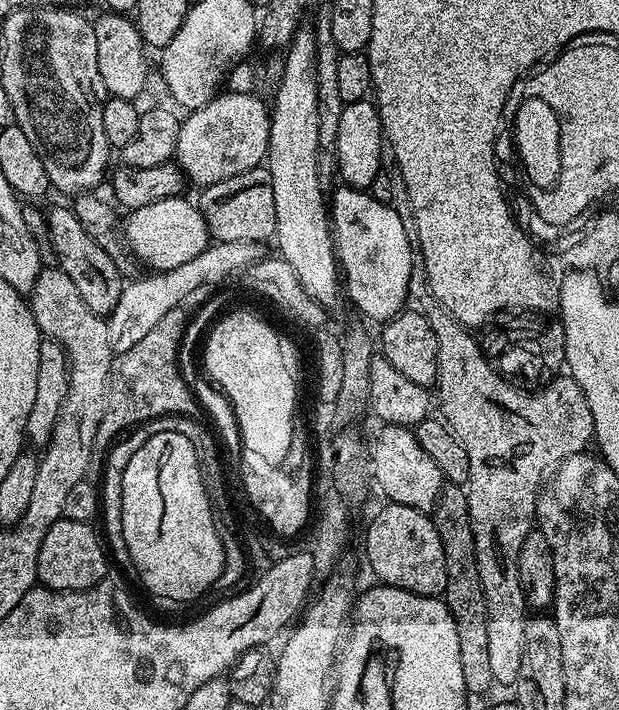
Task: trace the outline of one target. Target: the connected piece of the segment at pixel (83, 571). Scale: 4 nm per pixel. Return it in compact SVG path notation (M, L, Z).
M62 518L54 522L50 530L46 530L46 538L42 538L42 546L38 550L36 567L36 575L43 587L53 588L56 592L84 592L109 575L110 560L105 545L97 529L95 532L92 527L91 523L83 524Z

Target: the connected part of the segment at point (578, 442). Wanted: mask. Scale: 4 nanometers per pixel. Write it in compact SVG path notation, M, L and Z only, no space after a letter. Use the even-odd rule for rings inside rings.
M424 294L420 300L419 307L426 313L430 326L434 330L434 334L438 338L438 374L436 375L435 391L440 391L440 400L438 396L438 408L441 408L442 419L445 424L451 428L453 434L462 442L462 446L466 450L466 458L470 458L470 470L468 471L468 482L466 485L466 495L468 497L468 513L470 514L470 522L474 530L474 546L476 547L476 557L478 558L478 574L482 582L482 590L486 598L486 610L488 611L488 625L486 626L486 646L490 650L490 674L493 681L497 685L508 684L515 685L518 678L518 670L522 666L522 642L526 642L526 622L530 615L530 609L524 602L524 591L520 585L518 578L518 550L522 550L522 538L526 538L528 532L533 531L534 521L537 519L536 503L538 501L538 493L542 488L542 481L545 479L549 470L555 469L561 460L565 460L568 456L574 456L585 451L587 444L591 445L594 440L592 431L592 415L590 414L590 406L586 402L586 398L582 394L582 390L578 386L578 382L572 379L571 375L560 374L553 378L543 387L537 387L535 390L525 390L523 387L508 388L508 385L500 384L491 377L487 364L481 360L480 353L476 351L476 345L472 344L468 336L456 327L456 319L449 312L441 310L431 295Z

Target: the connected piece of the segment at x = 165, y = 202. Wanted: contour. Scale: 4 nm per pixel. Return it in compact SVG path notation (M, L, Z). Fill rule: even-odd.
M183 195L162 198L158 202L150 202L150 206L138 206L127 213L128 221L123 221L122 236L127 247L141 265L149 264L151 271L164 272L173 270L176 266L181 266L184 262L189 262L192 258L206 250L210 243L210 233L204 215L200 213L199 207L188 200L184 200Z

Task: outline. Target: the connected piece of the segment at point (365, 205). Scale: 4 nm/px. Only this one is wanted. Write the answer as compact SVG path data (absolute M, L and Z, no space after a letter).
M340 186L340 189L330 196L330 219L336 259L343 283L346 285L347 299L349 296L372 320L391 320L405 307L404 299L407 298L408 287L412 284L414 257L410 250L410 242L406 238L406 226L402 226L402 218L398 218L391 204L376 201L367 191Z

